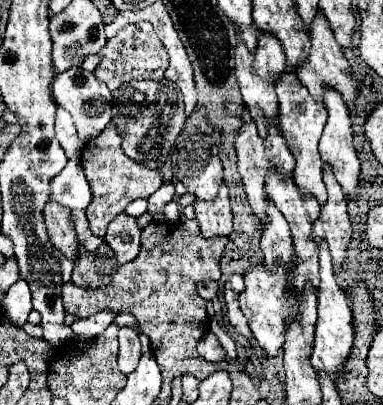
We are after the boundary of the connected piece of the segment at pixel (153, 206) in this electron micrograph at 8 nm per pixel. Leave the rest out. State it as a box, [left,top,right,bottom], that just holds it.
[147,184,175,222]

